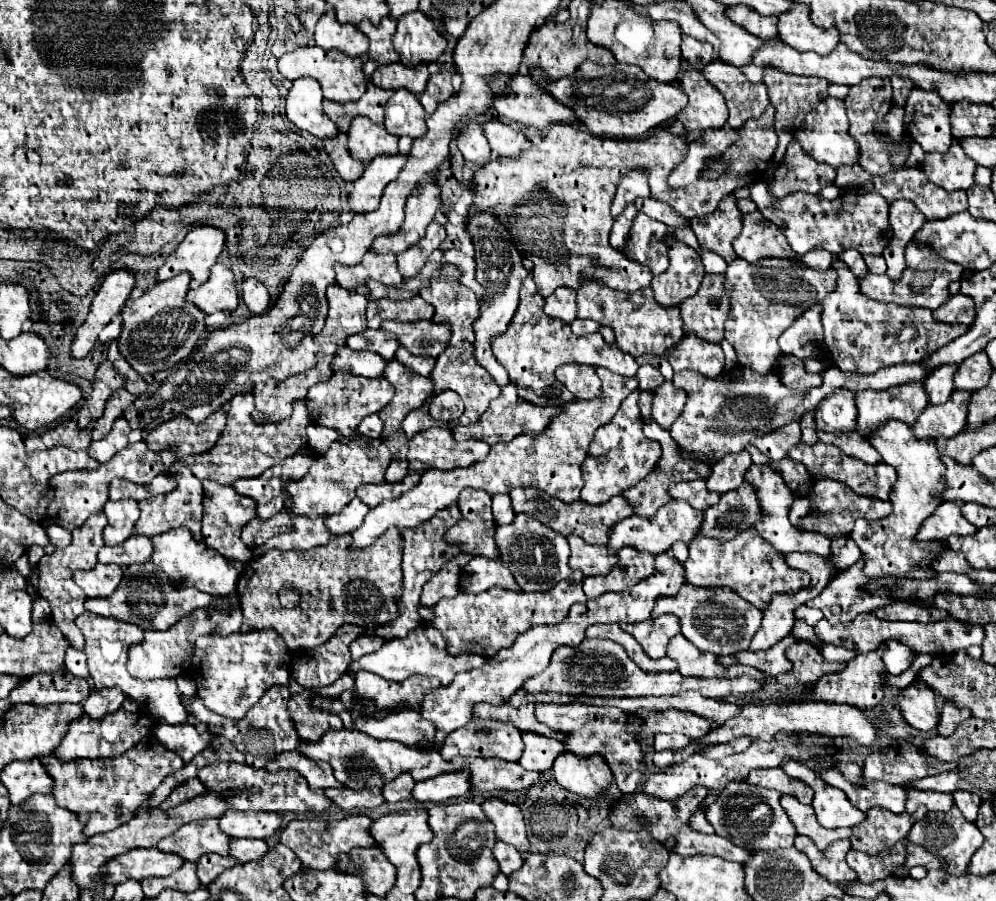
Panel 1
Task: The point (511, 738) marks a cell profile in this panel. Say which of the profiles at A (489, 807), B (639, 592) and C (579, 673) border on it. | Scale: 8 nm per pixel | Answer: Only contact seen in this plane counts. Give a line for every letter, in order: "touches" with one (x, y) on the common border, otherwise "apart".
A: apart
B: touches (452, 731)
C: apart

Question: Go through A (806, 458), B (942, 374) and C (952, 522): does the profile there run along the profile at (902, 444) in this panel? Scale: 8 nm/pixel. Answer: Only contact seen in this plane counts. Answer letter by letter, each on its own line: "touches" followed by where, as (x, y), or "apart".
A: touches (896, 477)
B: apart
C: touches (922, 525)

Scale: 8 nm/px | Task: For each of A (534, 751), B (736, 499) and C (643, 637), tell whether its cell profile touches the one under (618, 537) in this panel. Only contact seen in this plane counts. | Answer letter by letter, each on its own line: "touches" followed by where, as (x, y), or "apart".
A: apart
B: touches (701, 523)
C: apart

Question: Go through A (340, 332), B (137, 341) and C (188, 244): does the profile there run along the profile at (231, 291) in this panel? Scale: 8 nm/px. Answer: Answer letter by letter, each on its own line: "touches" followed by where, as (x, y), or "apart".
A: apart
B: touches (194, 303)
C: touches (209, 272)

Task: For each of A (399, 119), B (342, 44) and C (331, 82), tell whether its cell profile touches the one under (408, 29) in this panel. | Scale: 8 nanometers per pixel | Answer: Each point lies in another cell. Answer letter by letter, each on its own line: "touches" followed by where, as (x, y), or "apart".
A: apart
B: apart
C: apart

